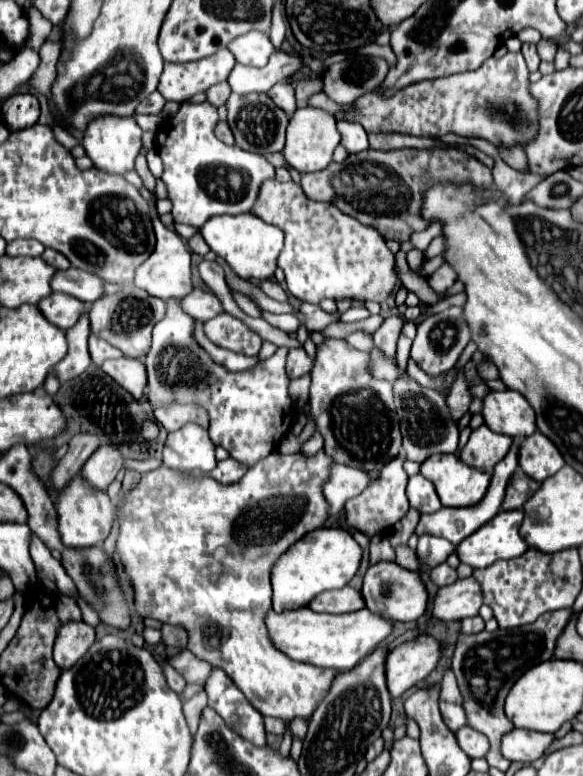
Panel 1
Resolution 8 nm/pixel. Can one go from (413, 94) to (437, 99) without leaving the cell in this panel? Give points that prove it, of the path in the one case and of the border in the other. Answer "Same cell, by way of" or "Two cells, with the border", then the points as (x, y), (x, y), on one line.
Same cell, by way of (437, 98)

